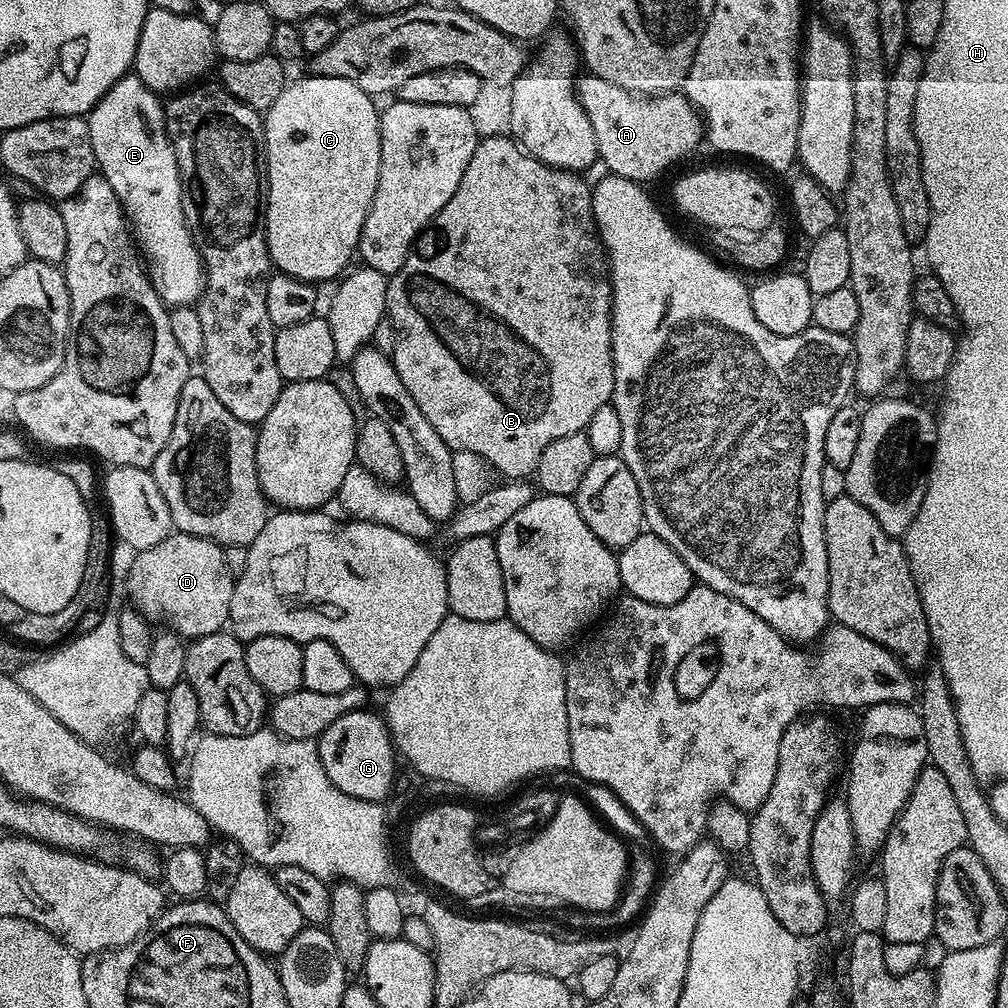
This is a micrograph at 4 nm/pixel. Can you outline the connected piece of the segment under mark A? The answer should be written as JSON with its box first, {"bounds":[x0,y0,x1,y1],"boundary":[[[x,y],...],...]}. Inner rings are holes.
{"bounds":[574,74,704,182],"boundary":[[[591,74],[577,75],[574,87],[594,130],[599,163],[604,163],[611,175],[649,182],[662,175],[671,164],[678,163],[687,152],[694,151],[700,140],[702,144],[704,122],[688,97],[679,91],[666,92],[663,96],[638,96],[606,78]]]}

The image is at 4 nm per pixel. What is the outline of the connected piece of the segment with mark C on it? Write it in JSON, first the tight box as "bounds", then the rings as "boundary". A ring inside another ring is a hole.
{"bounds":[263,74,380,285],"boundary":[[[304,74],[293,84],[292,81],[285,83],[274,106],[263,113],[266,157],[264,217],[268,253],[276,272],[319,285],[320,280],[335,281],[348,268],[352,256],[354,260],[366,214],[374,202],[374,190],[378,190],[380,112],[376,104],[373,97],[358,90],[358,86],[346,78]]]}

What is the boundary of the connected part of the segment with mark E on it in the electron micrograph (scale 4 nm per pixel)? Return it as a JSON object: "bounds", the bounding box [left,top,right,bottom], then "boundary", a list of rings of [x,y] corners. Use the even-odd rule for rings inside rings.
{"bounds":[86,74,204,308],"boundary":[[[129,74],[110,86],[106,95],[87,113],[86,119],[96,168],[99,175],[104,176],[110,186],[114,186],[114,194],[118,194],[118,202],[124,208],[131,235],[139,251],[143,253],[142,260],[154,290],[165,305],[172,308],[195,305],[204,293],[204,260],[196,249],[192,231],[188,229],[188,219],[184,213],[184,184],[180,181],[174,146],[164,125],[164,104],[161,97],[151,92],[146,82],[142,82],[135,74]]]}

